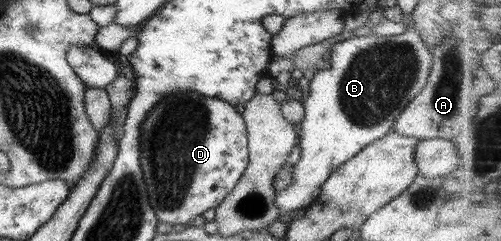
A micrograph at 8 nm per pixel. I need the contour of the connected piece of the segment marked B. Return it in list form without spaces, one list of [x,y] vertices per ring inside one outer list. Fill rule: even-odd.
[[[411,20],[406,22],[406,29],[402,34],[353,35],[348,39],[338,39],[327,54],[325,63],[318,67],[318,71],[312,77],[307,99],[302,102],[305,115],[303,121],[299,123],[298,138],[298,146],[301,147],[302,153],[300,161],[294,165],[295,181],[288,186],[288,189],[277,192],[275,202],[281,209],[280,213],[290,214],[294,209],[306,209],[317,198],[316,195],[320,193],[322,184],[333,171],[358,155],[374,141],[382,139],[387,133],[393,131],[394,122],[426,86],[432,60],[429,48],[416,33]]]

